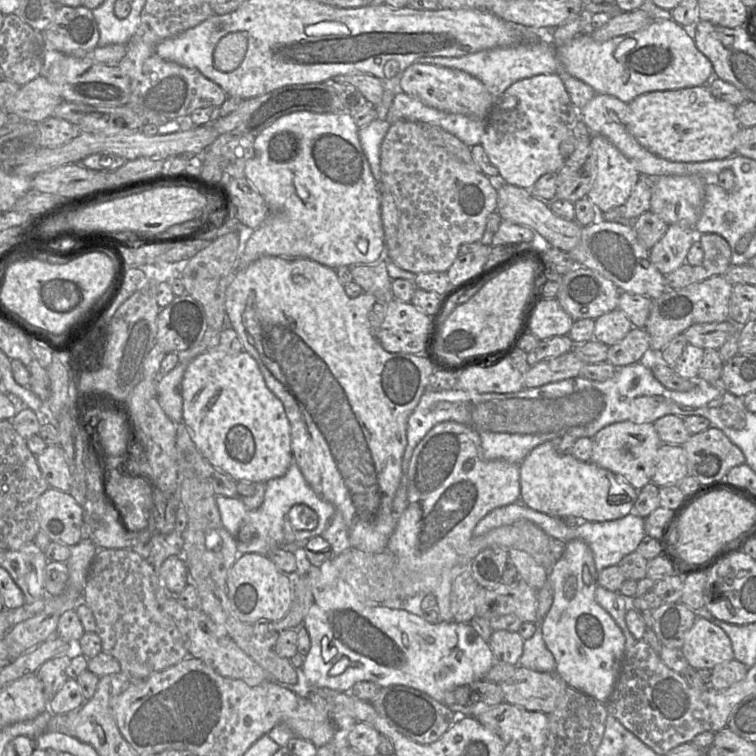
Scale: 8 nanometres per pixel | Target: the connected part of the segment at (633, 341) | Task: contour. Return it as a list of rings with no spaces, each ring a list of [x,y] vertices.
[[[633,327],[619,343],[608,348],[607,362],[620,368],[640,361],[650,348],[650,337],[645,329]]]

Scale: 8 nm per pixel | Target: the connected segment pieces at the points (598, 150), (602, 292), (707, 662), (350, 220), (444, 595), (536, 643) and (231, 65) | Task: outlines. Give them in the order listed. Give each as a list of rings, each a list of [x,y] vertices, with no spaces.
[[[593,135],[597,173],[587,198],[599,213],[623,206],[641,175],[633,164],[604,136]]]
[[[584,266],[562,276],[556,299],[573,320],[596,319],[618,308],[621,291],[598,272]]]
[[[697,617],[685,636],[681,651],[689,666],[710,669],[734,659],[731,640],[717,625]]]
[[[297,111],[278,118],[255,137],[253,143],[254,155],[245,164],[244,177],[265,200],[268,207],[268,215],[246,242],[242,254],[238,257],[237,271],[246,268],[263,256],[279,256],[287,259],[307,258],[332,269],[337,269],[340,266],[371,264],[377,260],[388,259],[380,210],[381,187],[372,175],[369,162],[359,142],[358,130],[359,128],[353,121],[352,115],[347,111],[335,114]]]
[[[444,421],[431,428],[415,447],[409,462],[407,476],[407,507],[396,520],[396,527],[388,540],[387,549],[397,557],[399,562],[416,564],[417,566],[421,567],[421,570],[423,570],[425,576],[434,576],[425,577],[424,593],[431,593],[436,597],[436,606],[439,610],[440,621],[450,622],[453,621],[453,614],[451,611],[452,582],[457,572],[465,569],[458,567],[458,564],[456,564],[456,557],[459,554],[459,549],[473,537],[473,529],[475,528],[476,524],[490,511],[498,507],[520,502],[520,464],[509,463],[500,459],[486,459],[483,455],[480,437],[477,432],[464,424],[457,423],[455,421]]]
[[[537,626],[533,636],[524,640],[519,665],[538,672],[555,672],[556,661],[543,640],[542,629]]]
[[[232,32],[224,36],[216,45],[213,62],[221,72],[232,72],[242,63],[247,50],[247,36],[243,32]]]

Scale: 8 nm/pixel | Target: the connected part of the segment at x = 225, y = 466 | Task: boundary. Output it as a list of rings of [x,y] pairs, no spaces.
[[[220,348],[196,356],[180,385],[182,421],[200,453],[236,482],[267,482],[283,476],[291,463],[290,423],[284,405],[266,386],[255,359],[246,351],[229,354]]]

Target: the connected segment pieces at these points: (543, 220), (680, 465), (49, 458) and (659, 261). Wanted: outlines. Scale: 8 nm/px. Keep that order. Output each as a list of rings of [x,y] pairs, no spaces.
[[[496,181],[497,185],[497,212],[503,221],[531,228],[539,233],[551,246],[562,251],[569,252],[580,241],[582,226],[574,219],[566,220],[554,214],[549,202],[533,196],[529,189],[517,187],[507,183]]]
[[[662,444],[651,482],[658,487],[678,485],[688,475],[686,454],[682,446]]]
[[[49,445],[36,456],[40,471],[49,487],[69,492],[71,474],[60,445]]]
[[[669,225],[666,233],[651,248],[650,260],[663,275],[667,275],[686,262],[692,244],[697,240],[695,228]]]

